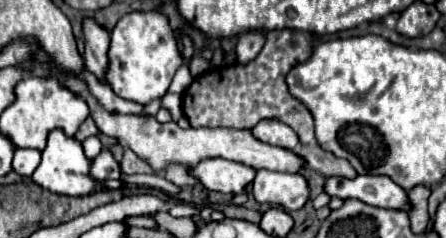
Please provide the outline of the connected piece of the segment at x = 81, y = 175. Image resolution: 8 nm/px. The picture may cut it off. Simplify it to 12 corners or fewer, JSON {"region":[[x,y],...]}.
{"region":[[49,132],[31,178],[41,188],[85,196],[121,188],[95,182],[81,142]]}

